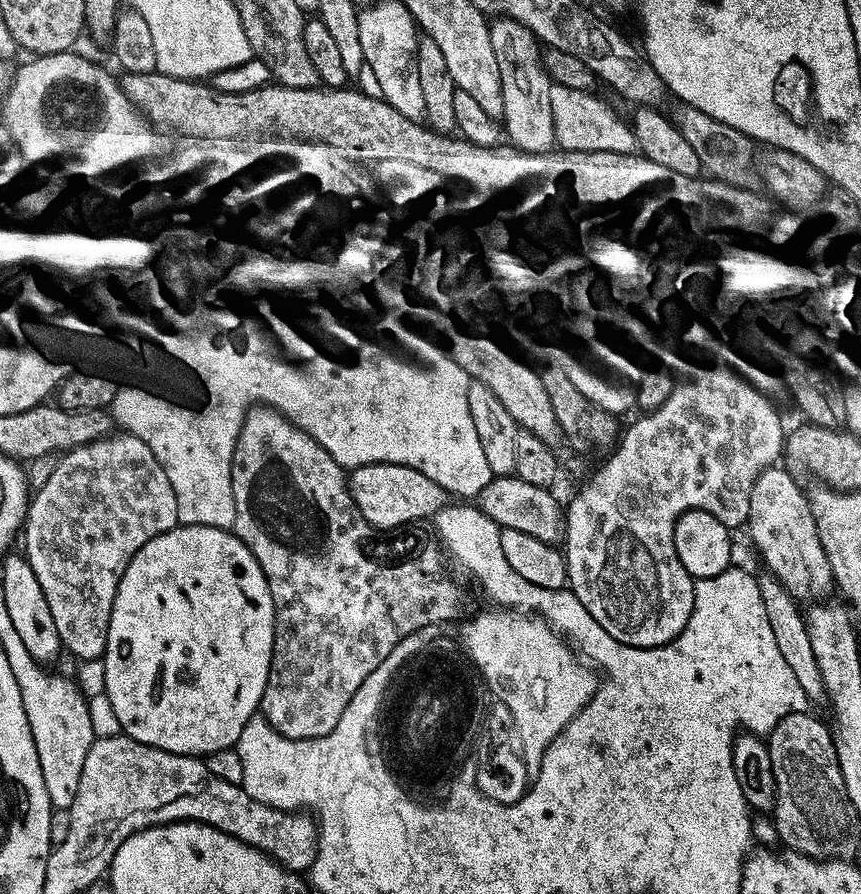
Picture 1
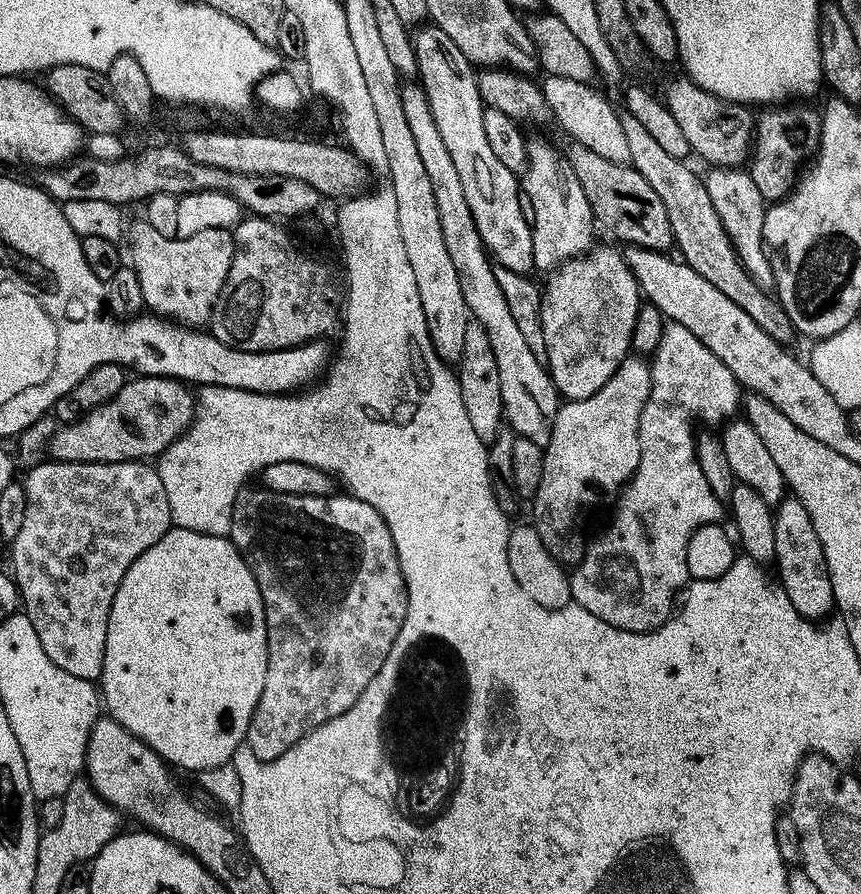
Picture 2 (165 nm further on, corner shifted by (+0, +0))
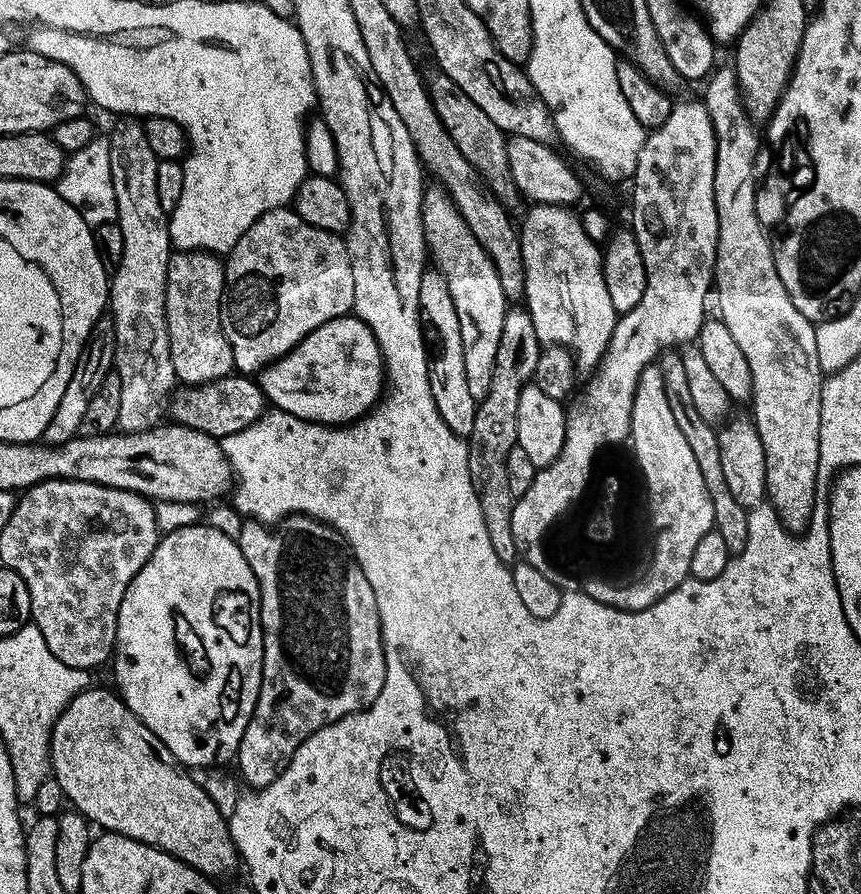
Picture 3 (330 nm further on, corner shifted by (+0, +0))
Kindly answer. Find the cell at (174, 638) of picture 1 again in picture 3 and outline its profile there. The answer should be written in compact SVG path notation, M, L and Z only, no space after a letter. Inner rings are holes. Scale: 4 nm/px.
M203 522L163 533L146 566L130 582L118 610L115 687L127 708L164 743L165 753L185 769L227 765L254 714L263 657L260 591L239 543L222 529Z

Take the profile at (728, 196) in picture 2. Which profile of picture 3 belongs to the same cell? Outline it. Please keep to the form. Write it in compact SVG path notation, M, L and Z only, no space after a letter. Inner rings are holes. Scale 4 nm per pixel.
M735 67L719 68L707 77L703 85L704 96L702 95L702 102L710 114L710 122L716 135L714 206L718 210L718 250L714 304L716 300L717 306L720 307L719 319L723 320L726 330L730 330L734 342L738 342L738 347L742 349L742 355L750 366L750 416L762 438L762 450L766 450L767 503L776 511L789 532L799 534L812 521L812 512L818 506L816 490L819 450L822 447L822 433L819 430L822 373L818 362L816 325L808 321L806 314L798 314L798 306L790 302L790 294L786 294L786 286L782 286L782 278L778 278L778 270L772 257L772 241L756 213L756 151L760 148L760 140L756 137L757 125L740 99L740 84L736 81Z

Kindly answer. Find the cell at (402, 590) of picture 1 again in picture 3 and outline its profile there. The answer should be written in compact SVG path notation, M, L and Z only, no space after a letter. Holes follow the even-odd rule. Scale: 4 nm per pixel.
M293 514L287 517L286 522L277 523L275 526L261 524L259 522L244 522L238 535L238 543L242 550L242 558L254 570L254 578L258 582L260 591L260 625L264 631L264 657L262 658L262 682L258 690L258 702L254 706L254 714L242 734L242 742L238 746L234 757L234 764L240 767L238 776L249 789L255 790L270 786L282 770L290 762L294 750L310 734L314 734L318 729L324 728L327 724L338 722L355 712L361 712L364 708L369 708L382 694L382 682L386 682L386 658L384 657L384 643L382 643L382 634L380 633L380 619L378 618L378 602L374 598L374 590L370 590L370 582L366 582L364 571L356 565L355 559L347 558L343 560L340 557L340 548L342 549L342 537L336 529L329 527L328 524L314 522L312 517L303 514Z

